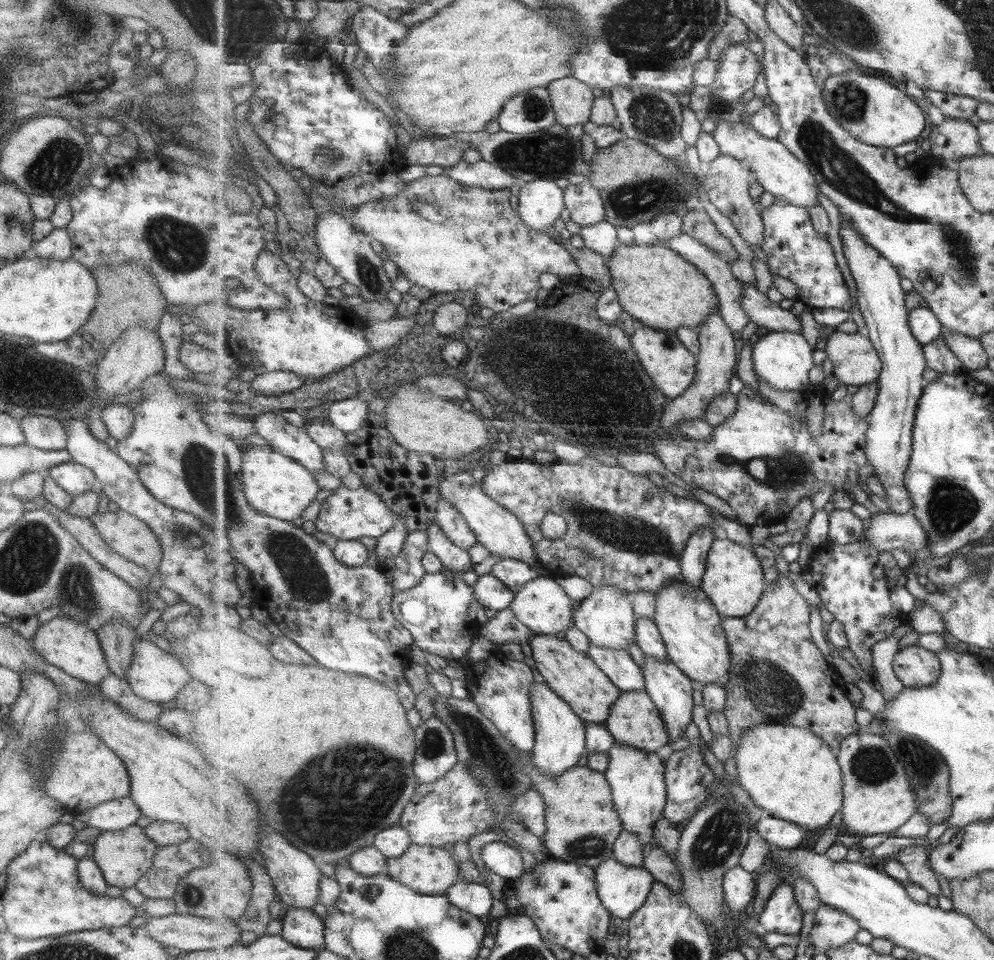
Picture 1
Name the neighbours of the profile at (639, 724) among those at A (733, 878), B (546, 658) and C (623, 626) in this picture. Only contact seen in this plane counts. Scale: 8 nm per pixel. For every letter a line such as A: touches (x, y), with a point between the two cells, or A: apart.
A: apart
B: touches (612, 705)
C: apart

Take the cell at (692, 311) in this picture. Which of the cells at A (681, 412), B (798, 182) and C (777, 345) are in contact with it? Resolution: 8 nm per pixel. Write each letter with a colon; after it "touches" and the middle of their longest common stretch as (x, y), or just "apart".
A: touches (707, 318)
B: apart
C: apart

